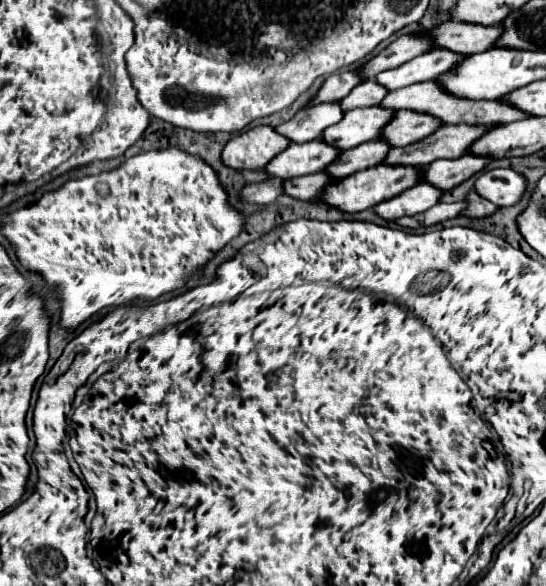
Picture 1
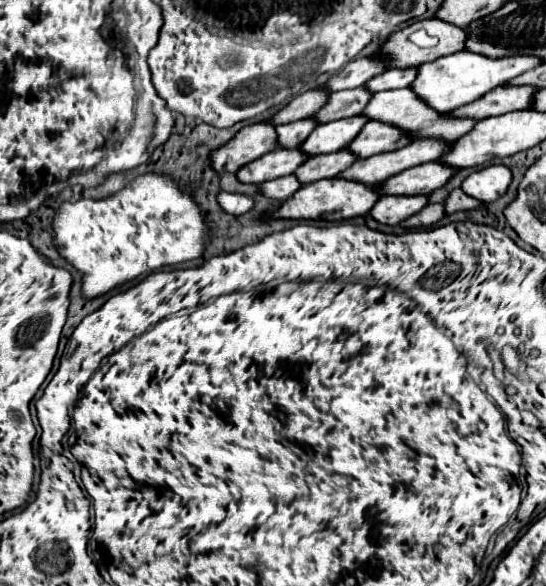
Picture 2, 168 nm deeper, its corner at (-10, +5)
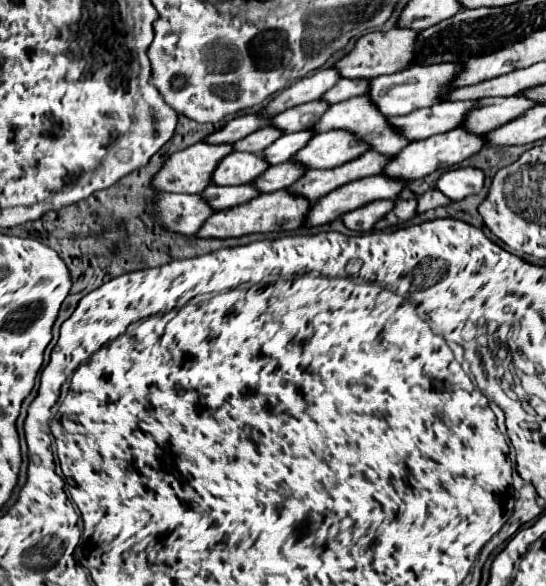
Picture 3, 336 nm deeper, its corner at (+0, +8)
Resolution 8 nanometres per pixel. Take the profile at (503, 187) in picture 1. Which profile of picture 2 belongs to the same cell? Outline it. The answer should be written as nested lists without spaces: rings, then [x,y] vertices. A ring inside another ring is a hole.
[[[490,165],[468,175],[462,183],[462,189],[484,203],[492,203],[506,195],[512,183],[512,171],[506,165]]]

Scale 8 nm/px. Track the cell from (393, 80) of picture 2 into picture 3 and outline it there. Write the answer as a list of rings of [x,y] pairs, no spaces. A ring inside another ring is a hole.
[[[340,78],[340,82],[336,86],[332,86],[332,90],[328,90],[328,94],[324,94],[324,102],[328,104],[336,104],[336,102],[342,102],[342,100],[348,100],[348,98],[354,98],[354,96],[362,96],[366,94],[368,90],[368,80],[346,80],[346,78]]]

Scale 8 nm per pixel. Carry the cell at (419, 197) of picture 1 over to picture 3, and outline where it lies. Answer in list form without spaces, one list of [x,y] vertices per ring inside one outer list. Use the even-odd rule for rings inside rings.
[[[376,200],[372,204],[366,204],[362,208],[346,212],[342,216],[342,222],[348,230],[370,232],[372,226],[392,210],[392,204],[394,204],[394,200]]]

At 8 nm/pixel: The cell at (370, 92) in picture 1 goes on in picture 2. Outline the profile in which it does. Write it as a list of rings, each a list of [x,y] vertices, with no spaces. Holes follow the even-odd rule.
[[[362,85],[358,89],[344,89],[338,93],[332,93],[328,103],[314,115],[320,123],[328,123],[334,119],[344,119],[362,113],[366,107],[366,101],[370,101],[372,93]]]

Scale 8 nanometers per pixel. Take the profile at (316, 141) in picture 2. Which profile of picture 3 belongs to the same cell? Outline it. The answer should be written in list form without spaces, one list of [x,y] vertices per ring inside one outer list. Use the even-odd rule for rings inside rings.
[[[302,130],[302,132],[294,132],[294,134],[284,134],[280,140],[272,142],[272,146],[268,146],[268,150],[262,152],[262,156],[264,156],[264,160],[270,166],[288,162],[310,138],[312,138],[310,130]]]

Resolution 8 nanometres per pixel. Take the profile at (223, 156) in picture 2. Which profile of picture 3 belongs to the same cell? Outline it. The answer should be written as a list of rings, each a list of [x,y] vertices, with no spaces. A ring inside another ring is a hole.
[[[204,142],[180,150],[172,154],[156,178],[152,178],[152,190],[200,194],[210,184],[214,168],[228,152],[232,152],[230,144],[212,146]]]

